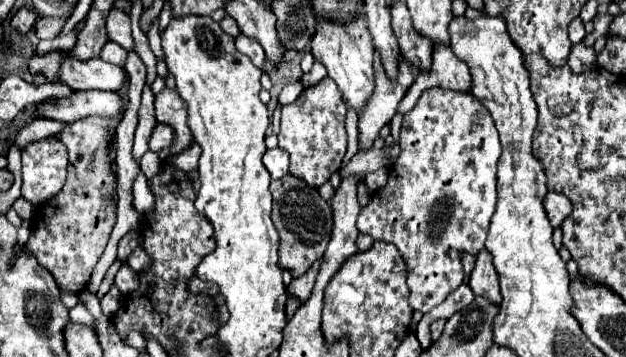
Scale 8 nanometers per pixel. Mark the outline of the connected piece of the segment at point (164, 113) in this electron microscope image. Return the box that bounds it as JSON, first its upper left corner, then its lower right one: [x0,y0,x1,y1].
[155,89,193,155]

